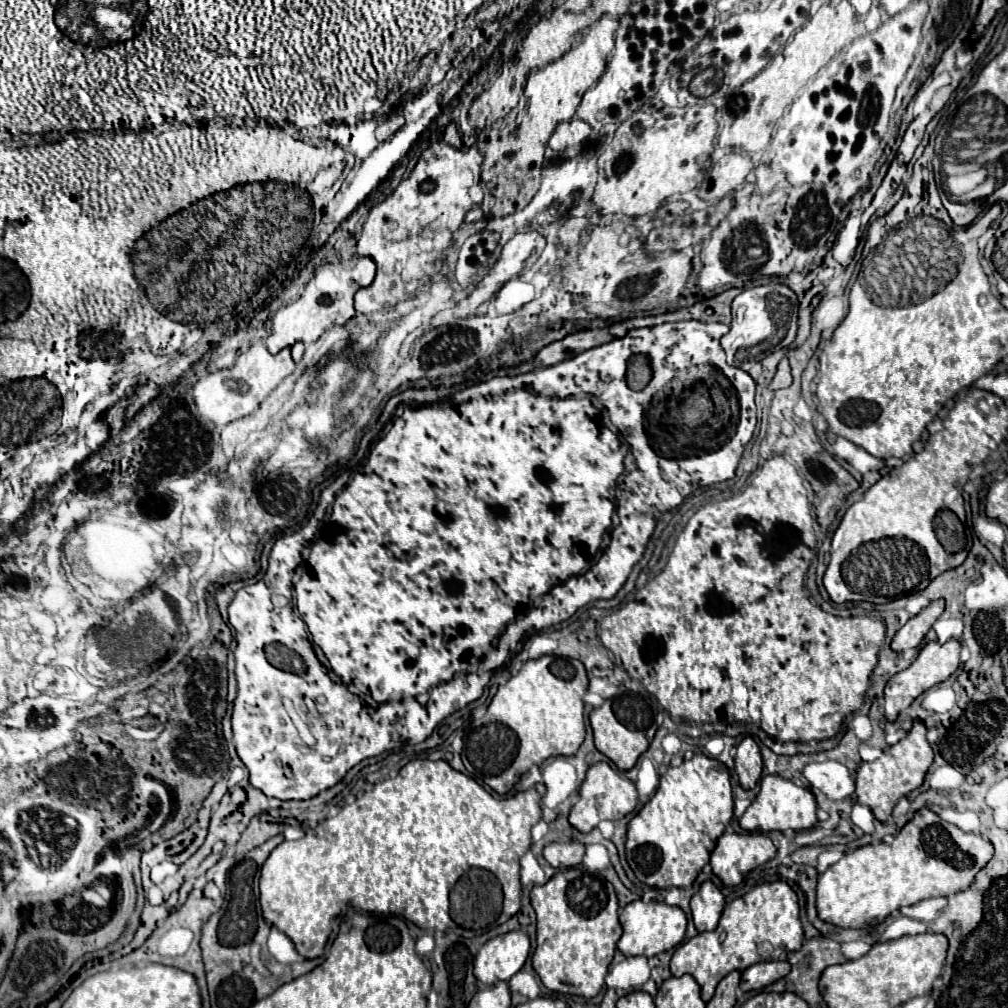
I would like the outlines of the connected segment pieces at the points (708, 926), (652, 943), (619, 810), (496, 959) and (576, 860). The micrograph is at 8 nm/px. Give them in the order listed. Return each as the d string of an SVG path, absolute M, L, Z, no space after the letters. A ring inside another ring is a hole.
M705 881L691 899L691 913L697 931L713 931L725 909L725 895L713 881Z
M631 901L629 905L625 905L623 909L619 909L619 921L623 925L623 935L617 943L619 951L625 957L631 955L645 955L645 957L653 957L657 953L675 949L687 931L687 917L679 907L671 907L663 901Z
M601 761L601 763L595 763L593 767L589 767L587 777L585 777L581 791L579 791L579 801L571 809L569 823L575 829L579 829L581 833L589 833L605 819L611 819L611 821L623 819L625 815L629 815L637 807L637 803L639 803L639 797L637 797L635 783L629 781L627 777L621 777L617 771L613 771L609 767L609 763Z
M509 931L493 937L479 949L473 973L485 985L509 981L517 971L521 971L525 959L529 957L529 949L531 941L523 931Z
M551 843L543 849L543 857L547 859L547 863L551 867L557 869L567 869L567 867L575 867L583 861L585 855L585 845L581 843Z

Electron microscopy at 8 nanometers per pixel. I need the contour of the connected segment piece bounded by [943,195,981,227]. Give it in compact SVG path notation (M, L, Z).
M947 195L943 197L943 203L945 203L945 209L949 211L951 219L955 225L969 225L975 221L975 217L981 213L981 203L977 201L965 201L965 203L951 203L947 199Z

